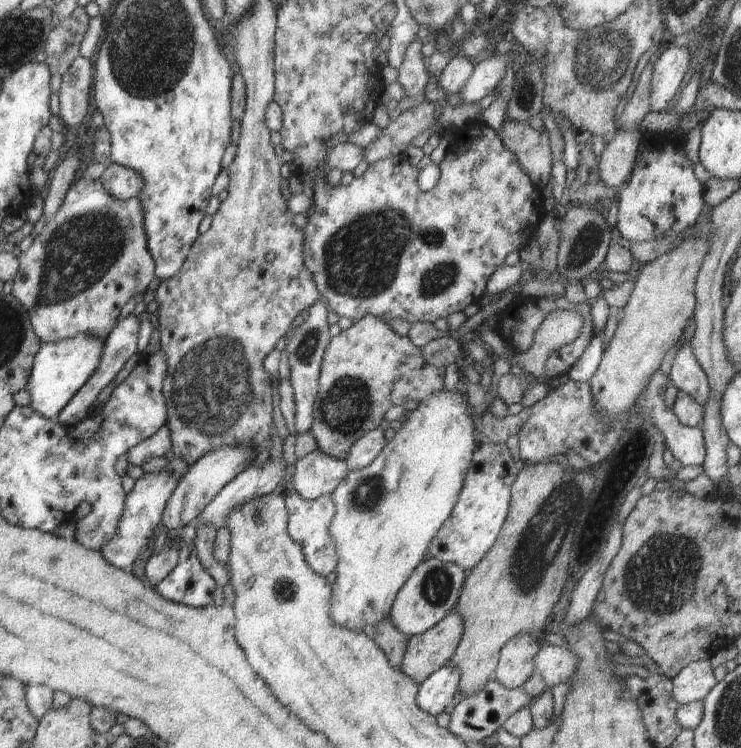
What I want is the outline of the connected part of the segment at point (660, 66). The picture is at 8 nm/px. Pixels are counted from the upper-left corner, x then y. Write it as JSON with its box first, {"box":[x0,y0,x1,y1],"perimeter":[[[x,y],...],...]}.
{"box":[650,43,690,111],"perimeter":[[[669,43],[658,57],[650,81],[650,111],[664,110],[680,90],[688,72],[690,52]]]}

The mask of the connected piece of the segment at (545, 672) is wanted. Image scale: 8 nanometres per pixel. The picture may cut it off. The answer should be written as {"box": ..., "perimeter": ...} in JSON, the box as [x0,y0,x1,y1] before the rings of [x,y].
{"box":[534,645,578,687],"perimeter":[[[544,645],[534,659],[535,672],[545,684],[553,687],[567,682],[576,672],[578,658],[567,649],[556,645]]]}

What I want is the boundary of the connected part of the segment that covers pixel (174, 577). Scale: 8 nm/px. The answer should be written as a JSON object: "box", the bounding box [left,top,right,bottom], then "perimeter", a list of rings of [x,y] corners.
{"box":[157,550,216,609],"perimeter":[[[182,550],[179,554],[179,563],[157,584],[157,591],[166,600],[197,609],[212,605],[216,583],[202,564],[198,564],[194,550]]]}

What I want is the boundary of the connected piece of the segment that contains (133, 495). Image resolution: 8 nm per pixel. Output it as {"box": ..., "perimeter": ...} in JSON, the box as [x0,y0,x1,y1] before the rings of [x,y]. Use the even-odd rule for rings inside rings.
{"box":[100,453,190,572],"perimeter":[[[170,453],[166,460],[170,462],[168,468],[164,468],[160,472],[144,473],[139,479],[135,480],[134,488],[126,495],[124,512],[120,516],[116,536],[100,548],[100,554],[114,568],[131,572],[136,558],[146,550],[148,541],[153,538],[152,532],[160,524],[160,516],[164,512],[168,498],[174,492],[182,475],[185,475],[190,468],[190,464],[184,458],[176,458],[174,454]]]}

